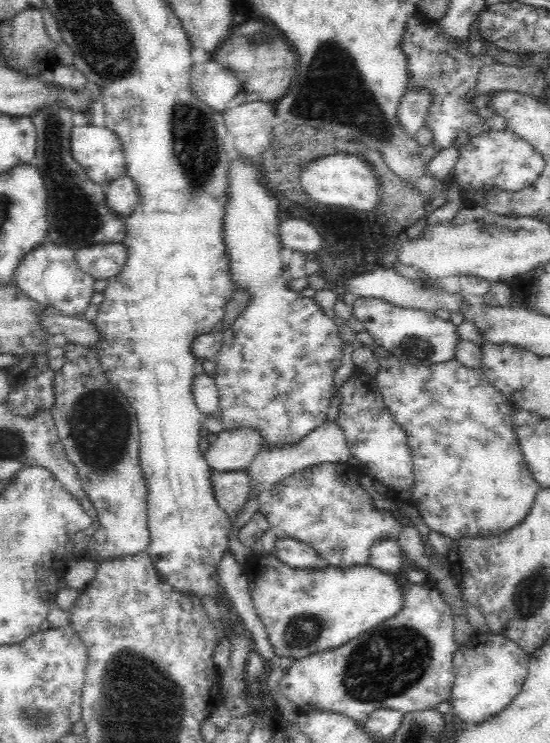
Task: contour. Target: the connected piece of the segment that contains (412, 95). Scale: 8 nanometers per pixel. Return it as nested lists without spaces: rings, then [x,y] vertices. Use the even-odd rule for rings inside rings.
[[[423,88],[414,89],[402,96],[397,112],[397,121],[408,134],[416,134],[425,125],[424,119],[434,100],[434,95],[430,91]]]

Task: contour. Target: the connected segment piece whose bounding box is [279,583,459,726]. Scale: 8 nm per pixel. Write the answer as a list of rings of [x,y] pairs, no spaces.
[[[408,583],[401,586],[403,605],[397,615],[377,627],[362,632],[360,636],[338,648],[316,652],[294,660],[283,674],[279,690],[292,700],[300,712],[325,710],[350,717],[358,726],[365,726],[370,714],[378,708],[398,710],[404,714],[436,708],[440,702],[449,700],[455,674],[453,656],[459,647],[454,638],[454,615],[437,588],[424,588],[422,584]]]

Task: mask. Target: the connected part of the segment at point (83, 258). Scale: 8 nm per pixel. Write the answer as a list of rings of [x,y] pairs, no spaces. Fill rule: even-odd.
[[[122,242],[96,244],[75,252],[75,261],[82,272],[95,280],[108,280],[116,276],[125,265],[128,249]]]

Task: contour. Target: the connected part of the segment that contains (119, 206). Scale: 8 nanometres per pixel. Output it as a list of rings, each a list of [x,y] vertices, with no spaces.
[[[128,174],[108,183],[104,190],[106,204],[120,217],[126,218],[137,205],[138,187]]]

